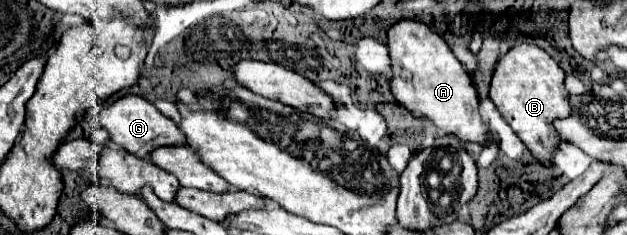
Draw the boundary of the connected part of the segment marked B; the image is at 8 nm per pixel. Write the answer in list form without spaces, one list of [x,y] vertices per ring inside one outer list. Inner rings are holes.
[[[516,44],[496,64],[490,82],[490,100],[532,156],[540,164],[552,166],[552,152],[564,142],[552,122],[572,114],[568,92],[564,88],[564,70],[536,44]]]

